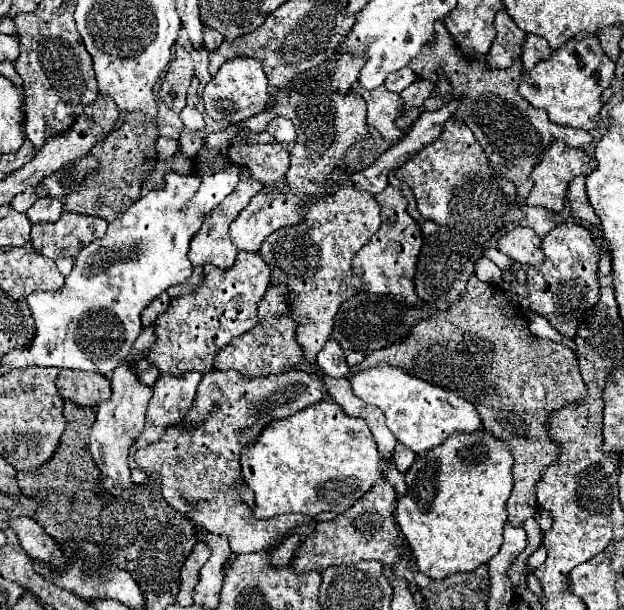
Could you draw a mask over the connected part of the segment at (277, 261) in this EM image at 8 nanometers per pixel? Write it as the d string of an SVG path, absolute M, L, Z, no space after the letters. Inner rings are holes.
M350 179L342 183L342 191L326 203L318 203L310 211L310 219L298 227L284 227L266 239L260 247L262 259L272 269L270 283L282 283L294 293L294 319L298 321L296 339L304 347L306 359L316 365L316 353L326 345L334 327L334 315L340 305L358 291L366 289L366 283L352 273L354 255L370 241L380 227L380 207L366 191L356 193Z

